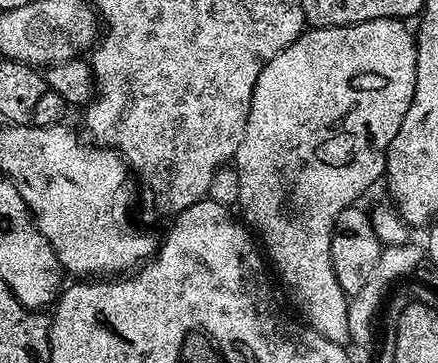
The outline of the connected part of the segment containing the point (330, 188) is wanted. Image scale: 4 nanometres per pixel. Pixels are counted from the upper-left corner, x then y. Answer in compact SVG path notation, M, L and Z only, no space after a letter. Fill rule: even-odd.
M376 18L343 28L303 31L296 42L280 50L260 70L244 138L232 157L232 164L238 167L241 219L256 233L272 268L274 263L279 278L290 287L295 302L302 307L305 323L340 345L350 339L348 297L332 270L332 230L340 210L351 207L357 196L383 179L386 151L400 130L400 122L404 122L404 114L408 114L408 106L412 106L418 42L406 26L401 20Z

